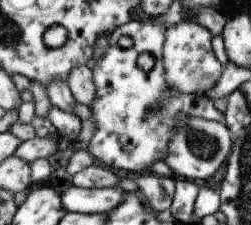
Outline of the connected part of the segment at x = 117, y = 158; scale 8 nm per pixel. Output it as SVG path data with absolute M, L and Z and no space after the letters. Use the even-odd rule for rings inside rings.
M136 19L115 28L106 36L108 49L91 70L95 97L88 108L92 111L90 120L96 124L96 130L86 150L92 157L98 158L104 167L115 172L132 176L142 174L154 161L163 160L167 140L174 132L175 124L186 114L222 124L225 122L223 113L212 105L211 98L175 91L167 85L162 64L165 30L158 23L142 23ZM120 36L128 36L132 40L130 48L124 49L118 45ZM141 52L147 52L154 58L154 65L148 72L136 68L136 57ZM161 94L167 98L163 104L164 110L152 111Z

